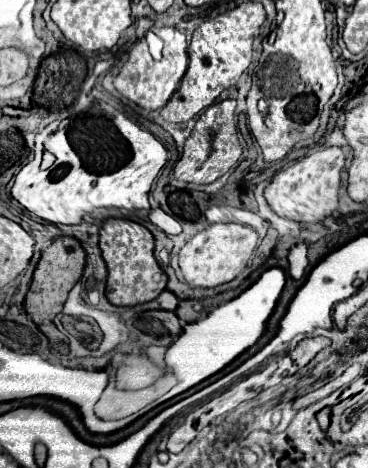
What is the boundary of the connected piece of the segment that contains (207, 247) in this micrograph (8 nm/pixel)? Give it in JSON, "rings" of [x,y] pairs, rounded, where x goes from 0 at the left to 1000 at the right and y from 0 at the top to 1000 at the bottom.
{"rings":[[[647,474],[571,479],[565,487],[543,491],[500,521],[500,530],[484,543],[489,547],[484,568],[495,577],[500,598],[522,615],[533,615],[533,611],[582,615],[582,611],[636,598],[668,573],[696,526],[701,526],[701,500],[679,483],[663,483]]]}

